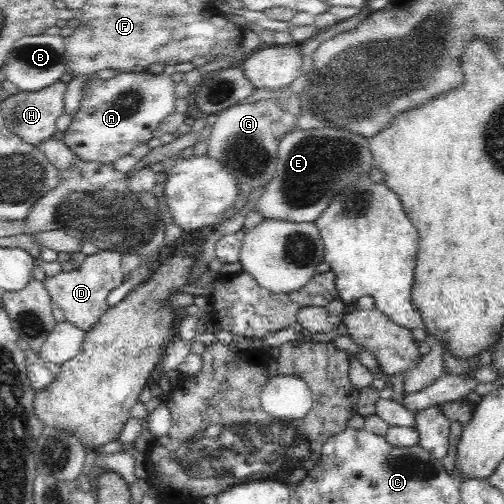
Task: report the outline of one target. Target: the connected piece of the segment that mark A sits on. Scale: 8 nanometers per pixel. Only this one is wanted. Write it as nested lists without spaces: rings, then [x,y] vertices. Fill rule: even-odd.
[[[147,70],[139,73],[121,72],[107,80],[91,78],[84,85],[80,108],[72,115],[68,130],[63,134],[63,141],[72,149],[76,158],[86,163],[113,164],[121,156],[129,154],[134,147],[147,143],[152,138],[152,132],[159,128],[160,122],[175,111],[177,96],[174,84],[174,80],[164,71],[157,74]]]

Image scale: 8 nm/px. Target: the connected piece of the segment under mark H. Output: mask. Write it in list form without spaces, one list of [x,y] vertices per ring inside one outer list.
[[[57,80],[54,84],[43,88],[41,91],[19,91],[17,94],[6,95],[1,112],[8,128],[14,134],[20,136],[24,142],[34,146],[52,138],[53,134],[57,131],[55,127],[56,119],[65,110],[63,98],[66,88],[67,83]]]

